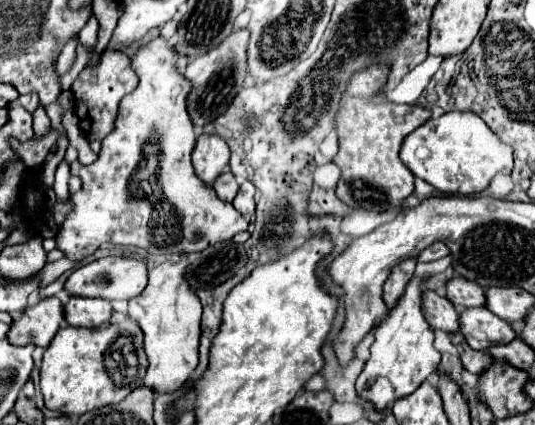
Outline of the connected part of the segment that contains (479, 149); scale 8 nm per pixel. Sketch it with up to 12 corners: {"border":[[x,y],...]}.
{"border":[[449,111],[399,155],[445,195],[481,193],[513,169],[483,119]]}

